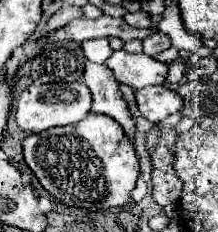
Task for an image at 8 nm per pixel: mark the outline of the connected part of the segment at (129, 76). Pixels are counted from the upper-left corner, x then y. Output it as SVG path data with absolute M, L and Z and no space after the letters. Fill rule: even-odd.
M124 49L114 51L106 65L112 69L118 83L132 87L134 91L148 85L164 85L168 75L168 65L144 55L144 53L128 53Z

